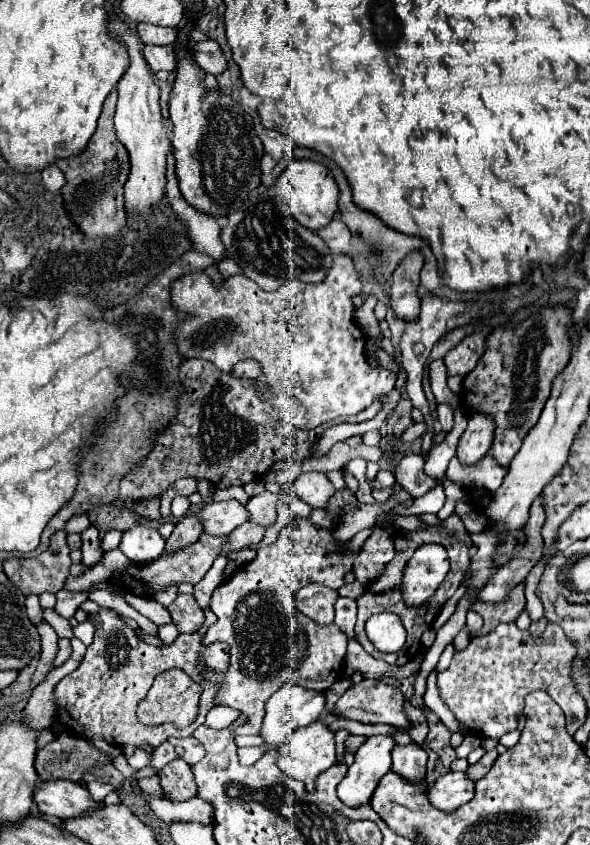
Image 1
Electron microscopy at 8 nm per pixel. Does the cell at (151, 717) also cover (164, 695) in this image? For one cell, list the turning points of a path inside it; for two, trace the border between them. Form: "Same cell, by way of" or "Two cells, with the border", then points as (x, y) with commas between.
Same cell, by way of (162, 715)

